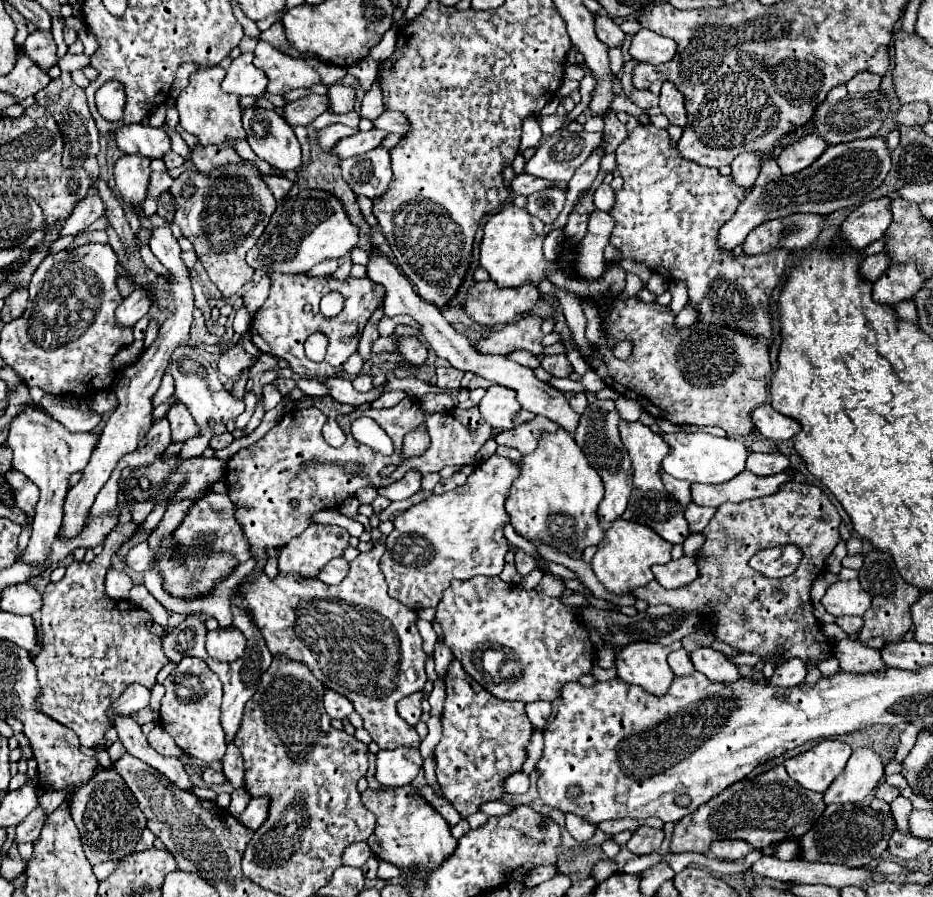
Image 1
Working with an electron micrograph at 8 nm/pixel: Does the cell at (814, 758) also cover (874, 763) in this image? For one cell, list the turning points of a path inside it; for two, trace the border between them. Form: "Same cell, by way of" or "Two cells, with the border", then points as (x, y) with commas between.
Two cells, with the border (822, 794), (845, 770), (847, 761), (853, 754), (853, 751)

